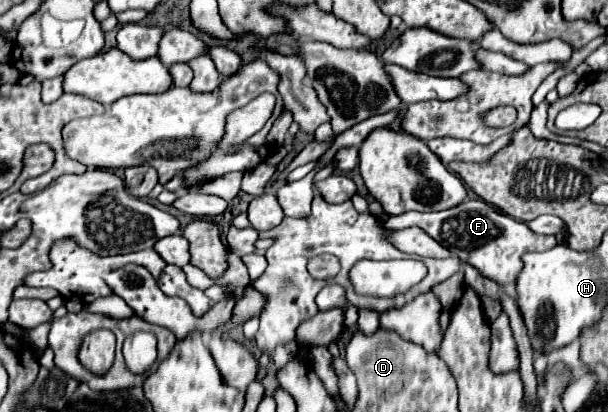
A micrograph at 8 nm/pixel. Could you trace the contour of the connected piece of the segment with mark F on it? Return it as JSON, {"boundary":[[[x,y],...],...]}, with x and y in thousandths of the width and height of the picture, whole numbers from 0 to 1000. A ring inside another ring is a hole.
{"boundary":[[[771,483],[732,512],[706,512],[706,517],[669,512],[660,522],[643,522],[633,536],[633,551],[640,556],[666,556],[679,546],[692,551],[722,595],[748,614],[758,629],[758,638],[781,648],[791,667],[811,677],[821,692],[844,687],[850,677],[860,648],[857,638],[860,614],[903,609],[916,595],[913,573],[880,570],[877,561],[870,561],[863,541],[847,536],[844,527],[824,517],[817,502],[808,502],[794,483]]]}

